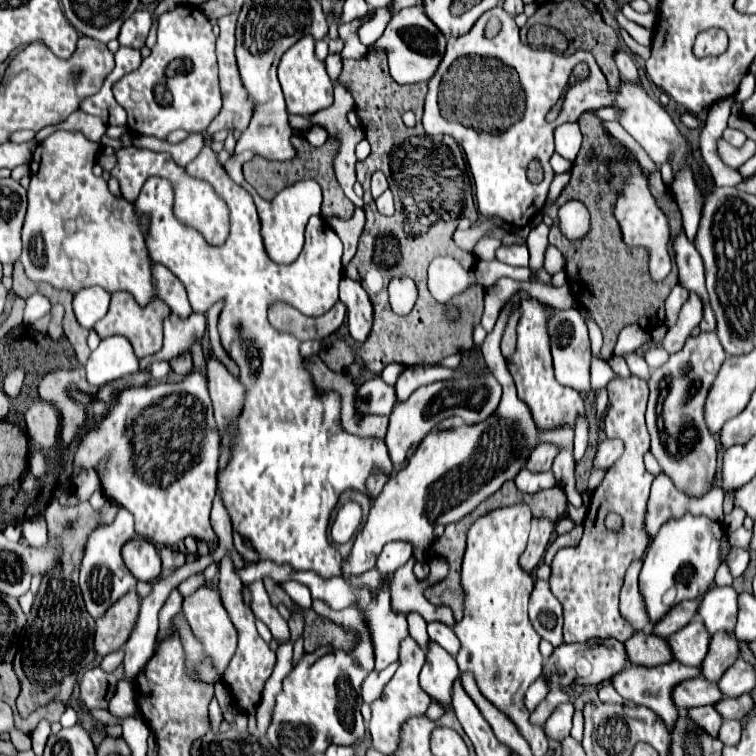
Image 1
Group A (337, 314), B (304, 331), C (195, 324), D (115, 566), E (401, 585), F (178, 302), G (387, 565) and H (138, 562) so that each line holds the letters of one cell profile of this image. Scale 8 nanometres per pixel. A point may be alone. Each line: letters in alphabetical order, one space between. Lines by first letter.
A B
C
D
E
F
G
H

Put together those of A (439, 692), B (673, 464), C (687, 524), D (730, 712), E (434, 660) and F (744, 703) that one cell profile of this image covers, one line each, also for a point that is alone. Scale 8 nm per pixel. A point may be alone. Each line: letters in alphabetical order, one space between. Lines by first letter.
A E
B
C
D F

